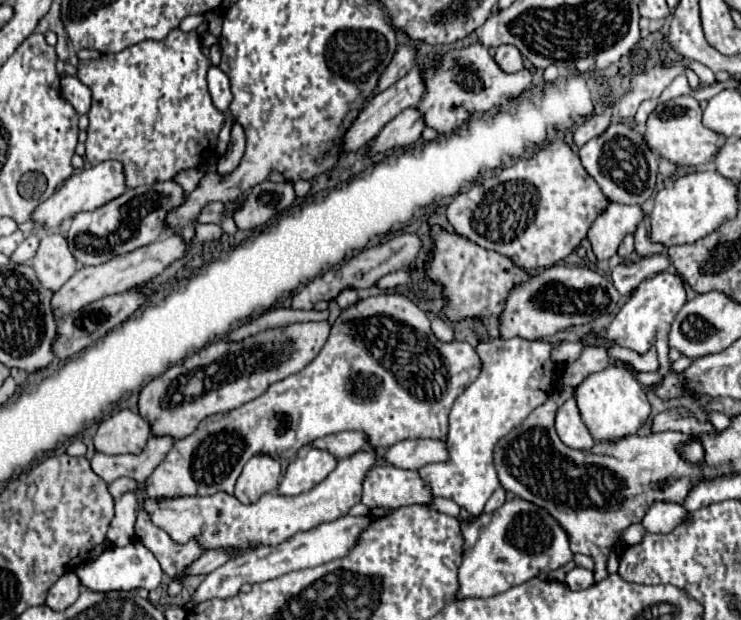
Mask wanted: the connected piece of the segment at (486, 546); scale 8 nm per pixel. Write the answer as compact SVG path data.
M513 498L505 502L501 508L497 508L491 514L481 514L475 522L461 524L461 530L463 530L465 544L463 544L463 564L459 568L461 588L457 598L465 598L465 596L489 598L509 590L511 586L535 578L539 572L553 572L573 560L573 552L569 548L569 538L565 536L565 530L549 516L549 512L521 498Z

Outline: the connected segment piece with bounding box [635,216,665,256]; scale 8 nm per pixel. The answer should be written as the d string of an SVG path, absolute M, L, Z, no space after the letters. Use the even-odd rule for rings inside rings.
M645 216L645 220L639 224L639 228L635 232L635 252L639 256L651 256L651 254L659 254L663 250L665 250L663 244L651 240L651 230L647 226L647 216Z

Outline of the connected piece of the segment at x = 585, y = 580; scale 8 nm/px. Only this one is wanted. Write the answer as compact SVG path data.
M573 568L567 572L565 576L565 584L573 590L581 590L581 588L589 588L593 584L593 572L585 570L585 568Z

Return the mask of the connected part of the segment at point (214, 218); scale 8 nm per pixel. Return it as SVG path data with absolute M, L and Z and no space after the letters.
M211 202L201 210L201 216L197 218L199 222L215 222L219 224L225 216L225 204L223 202Z

